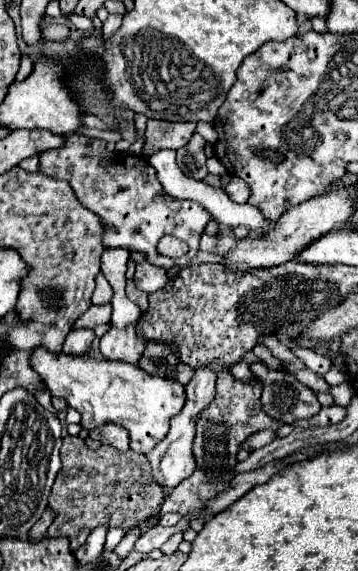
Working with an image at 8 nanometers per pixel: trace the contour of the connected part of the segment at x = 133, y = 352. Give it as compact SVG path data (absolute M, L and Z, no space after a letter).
M113 324L101 336L101 354L107 360L121 360L129 364L137 364L143 352L143 338L137 334L135 326L115 328Z

